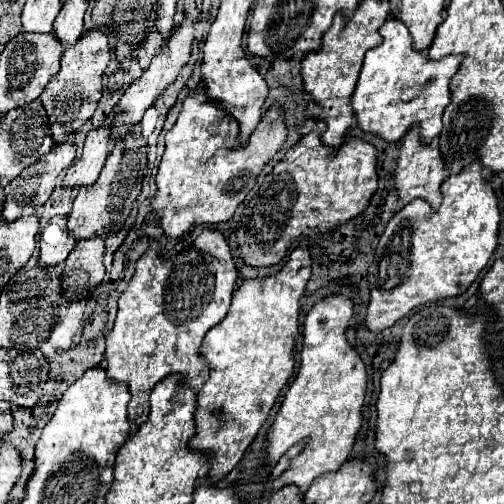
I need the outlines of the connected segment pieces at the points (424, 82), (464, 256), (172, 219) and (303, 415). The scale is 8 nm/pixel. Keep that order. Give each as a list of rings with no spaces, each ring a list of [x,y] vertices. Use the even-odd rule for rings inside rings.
[[[388,18],[380,28],[384,42],[366,52],[364,66],[352,94],[352,110],[360,130],[380,136],[384,142],[398,142],[412,128],[420,126],[420,142],[430,144],[442,130],[442,112],[450,104],[448,84],[460,66],[460,56],[428,60],[426,52],[412,48],[412,36],[400,20]],[[414,90],[414,98],[404,102],[402,92]]]
[[[474,162],[472,166],[464,168],[460,174],[444,180],[440,192],[442,192],[442,204],[438,212],[432,212],[428,202],[414,200],[406,208],[396,212],[392,220],[388,222],[376,246],[374,262],[368,268],[370,302],[368,302],[368,312],[364,318],[364,326],[368,330],[380,332],[384,328],[394,326],[400,318],[408,316],[416,306],[464,294],[468,286],[476,280],[480,270],[488,264],[498,242],[500,210],[498,210],[498,200],[492,188],[482,178],[482,164]]]
[[[196,90],[184,100],[174,128],[166,134],[166,150],[156,174],[158,192],[152,200],[156,222],[168,238],[176,240],[192,232],[196,226],[220,224],[232,218],[238,204],[254,188],[266,162],[286,140],[282,110],[272,106],[266,112],[246,148],[238,148],[236,138],[236,120],[208,100],[204,90]]]
[[[328,296],[314,304],[304,320],[300,368],[268,430],[264,448],[266,464],[276,466],[278,460],[292,448],[292,444],[306,440],[306,446],[272,482],[272,490],[296,484],[300,492],[306,494],[316,476],[338,470],[350,456],[362,424],[362,404],[366,396],[366,366],[346,340],[346,328],[352,312],[354,304],[350,300],[344,296]]]

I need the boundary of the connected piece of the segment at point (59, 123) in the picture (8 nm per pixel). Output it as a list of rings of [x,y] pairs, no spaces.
[[[86,30],[82,38],[72,46],[66,48],[62,54],[62,68],[60,72],[46,84],[40,100],[46,108],[50,130],[54,134],[54,142],[62,144],[70,140],[70,136],[80,130],[94,114],[98,100],[102,96],[102,76],[110,62],[110,46],[108,38],[102,30]]]

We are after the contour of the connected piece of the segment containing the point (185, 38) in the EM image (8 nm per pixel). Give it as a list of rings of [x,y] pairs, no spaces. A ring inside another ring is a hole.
[[[184,18],[178,26],[174,26],[174,32],[170,34],[170,38],[164,42],[164,46],[160,48],[160,52],[152,58],[148,70],[136,78],[128,90],[124,92],[120,104],[118,104],[118,112],[114,114],[114,130],[112,130],[112,138],[122,138],[124,134],[128,134],[128,130],[132,126],[136,126],[142,120],[142,114],[146,112],[148,106],[152,106],[152,102],[162,94],[162,90],[166,90],[178,76],[180,68],[188,62],[190,58],[190,50],[192,50],[192,42],[194,42],[194,22],[192,18]]]

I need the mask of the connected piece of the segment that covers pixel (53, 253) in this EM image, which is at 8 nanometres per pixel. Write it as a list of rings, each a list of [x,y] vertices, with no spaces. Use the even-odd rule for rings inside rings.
[[[54,216],[40,234],[40,264],[56,266],[62,264],[72,252],[76,238],[66,228],[66,216]]]

